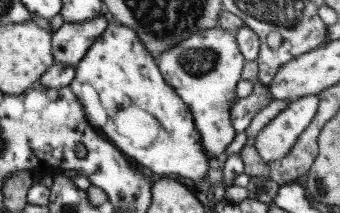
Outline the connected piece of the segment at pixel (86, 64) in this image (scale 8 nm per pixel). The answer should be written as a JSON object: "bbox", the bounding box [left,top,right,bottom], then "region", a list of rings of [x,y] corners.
{"bbox":[68,20,207,182],"region":[[[112,20],[105,26],[105,31],[100,34],[83,58],[77,62],[74,76],[68,84],[79,102],[85,106],[85,118],[89,120],[89,102],[91,102],[91,90],[97,96],[97,102],[107,112],[105,106],[113,106],[113,112],[121,104],[127,104],[127,108],[135,106],[147,112],[155,120],[155,138],[147,140],[147,132],[135,136],[135,140],[127,140],[125,136],[115,136],[115,132],[102,133],[107,140],[120,150],[132,163],[150,173],[153,177],[166,174],[178,180],[199,182],[206,175],[207,161],[199,133],[193,125],[191,113],[187,105],[177,96],[177,93],[167,85],[157,68],[156,61],[145,50],[145,46],[138,42],[136,35],[127,28]]]}

